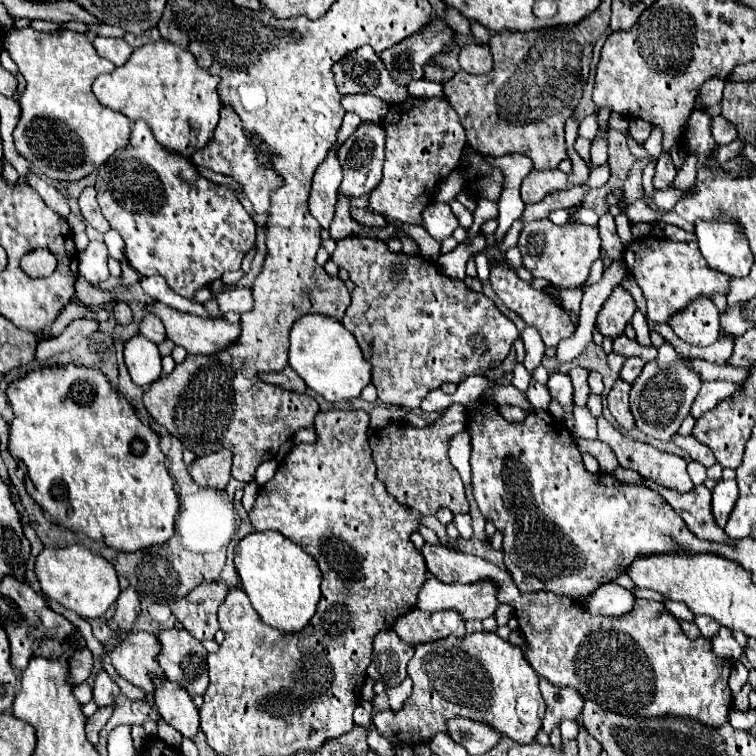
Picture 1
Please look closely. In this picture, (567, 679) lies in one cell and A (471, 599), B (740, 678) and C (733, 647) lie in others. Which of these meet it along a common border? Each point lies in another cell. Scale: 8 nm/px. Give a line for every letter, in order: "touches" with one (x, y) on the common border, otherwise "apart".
A: touches (466, 583)
B: touches (728, 678)
C: touches (717, 654)

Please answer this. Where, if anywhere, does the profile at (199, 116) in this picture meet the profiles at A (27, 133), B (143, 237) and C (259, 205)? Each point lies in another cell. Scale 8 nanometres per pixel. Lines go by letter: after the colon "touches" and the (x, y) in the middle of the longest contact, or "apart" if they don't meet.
A: touches (102, 103)
B: touches (157, 140)
C: touches (213, 134)

